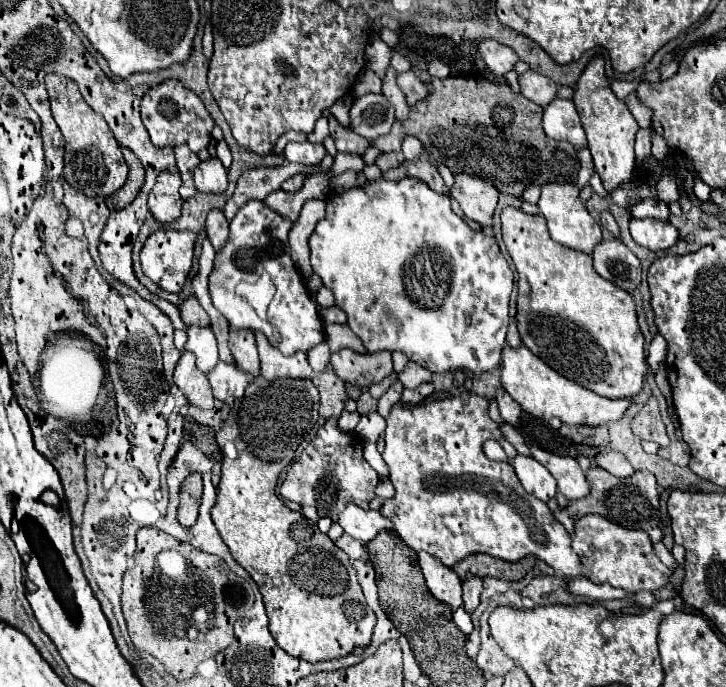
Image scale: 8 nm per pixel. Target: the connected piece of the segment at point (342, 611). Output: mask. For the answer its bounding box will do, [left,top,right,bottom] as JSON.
[211,378,375,662]

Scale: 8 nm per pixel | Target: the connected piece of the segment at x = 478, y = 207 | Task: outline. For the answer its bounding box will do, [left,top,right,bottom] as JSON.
[449,174,499,226]

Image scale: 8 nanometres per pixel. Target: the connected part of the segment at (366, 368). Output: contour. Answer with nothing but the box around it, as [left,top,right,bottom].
[331,350,393,388]

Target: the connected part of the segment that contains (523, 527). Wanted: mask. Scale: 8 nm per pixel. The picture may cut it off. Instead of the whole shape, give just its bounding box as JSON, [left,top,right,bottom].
[381,392,587,578]

